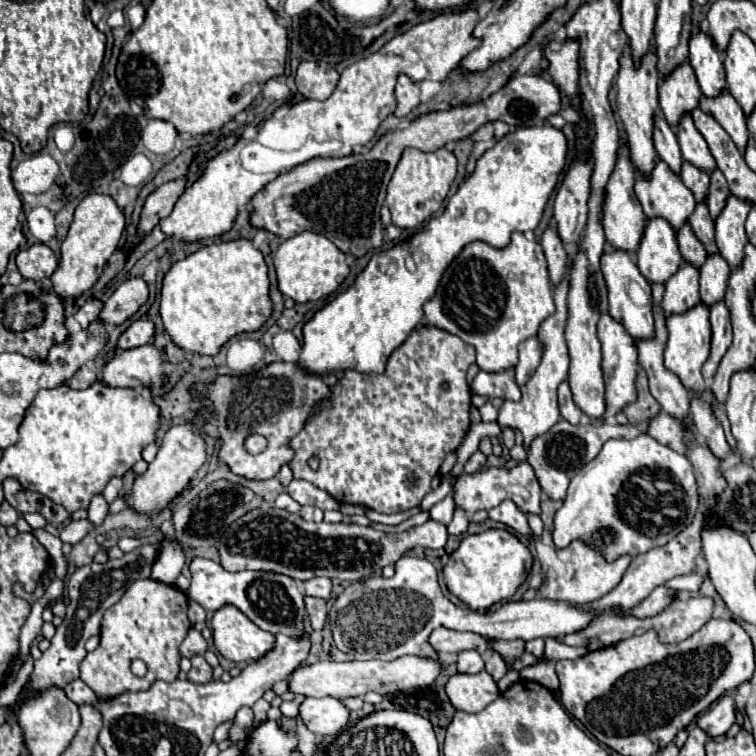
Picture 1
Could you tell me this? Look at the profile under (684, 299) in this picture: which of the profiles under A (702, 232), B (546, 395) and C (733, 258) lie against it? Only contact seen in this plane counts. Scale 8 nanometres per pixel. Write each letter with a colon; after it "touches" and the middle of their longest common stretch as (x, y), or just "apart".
A: apart
B: apart
C: apart

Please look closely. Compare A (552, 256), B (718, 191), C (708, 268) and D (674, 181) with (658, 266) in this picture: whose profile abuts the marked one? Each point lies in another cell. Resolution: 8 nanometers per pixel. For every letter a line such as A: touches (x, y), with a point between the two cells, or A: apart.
A: apart
B: apart
C: apart
D: touches (665, 220)

